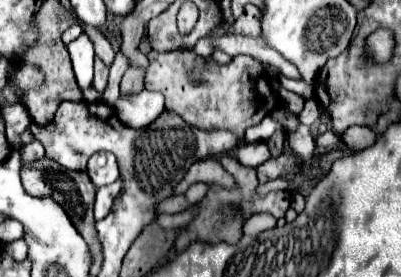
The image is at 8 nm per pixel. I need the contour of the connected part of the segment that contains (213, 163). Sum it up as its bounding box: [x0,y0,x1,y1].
[171,159,233,195]

